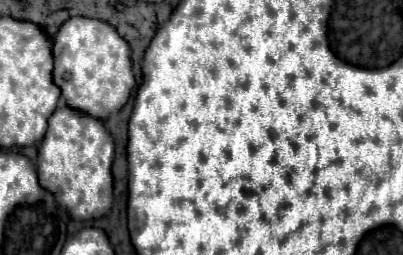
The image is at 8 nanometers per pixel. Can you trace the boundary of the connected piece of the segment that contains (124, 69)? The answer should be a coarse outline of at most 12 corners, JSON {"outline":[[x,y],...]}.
{"outline":[[70,17],[54,83],[106,119],[136,85],[130,45],[106,21]]}

